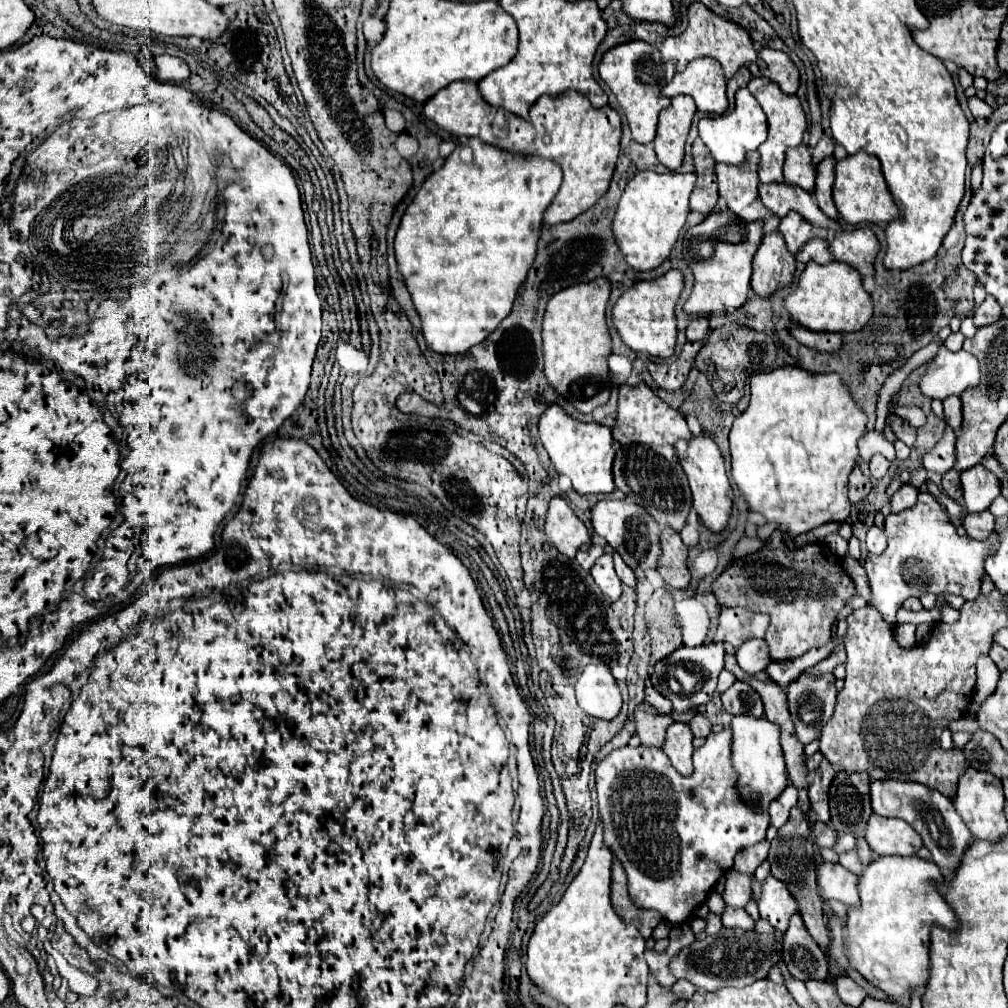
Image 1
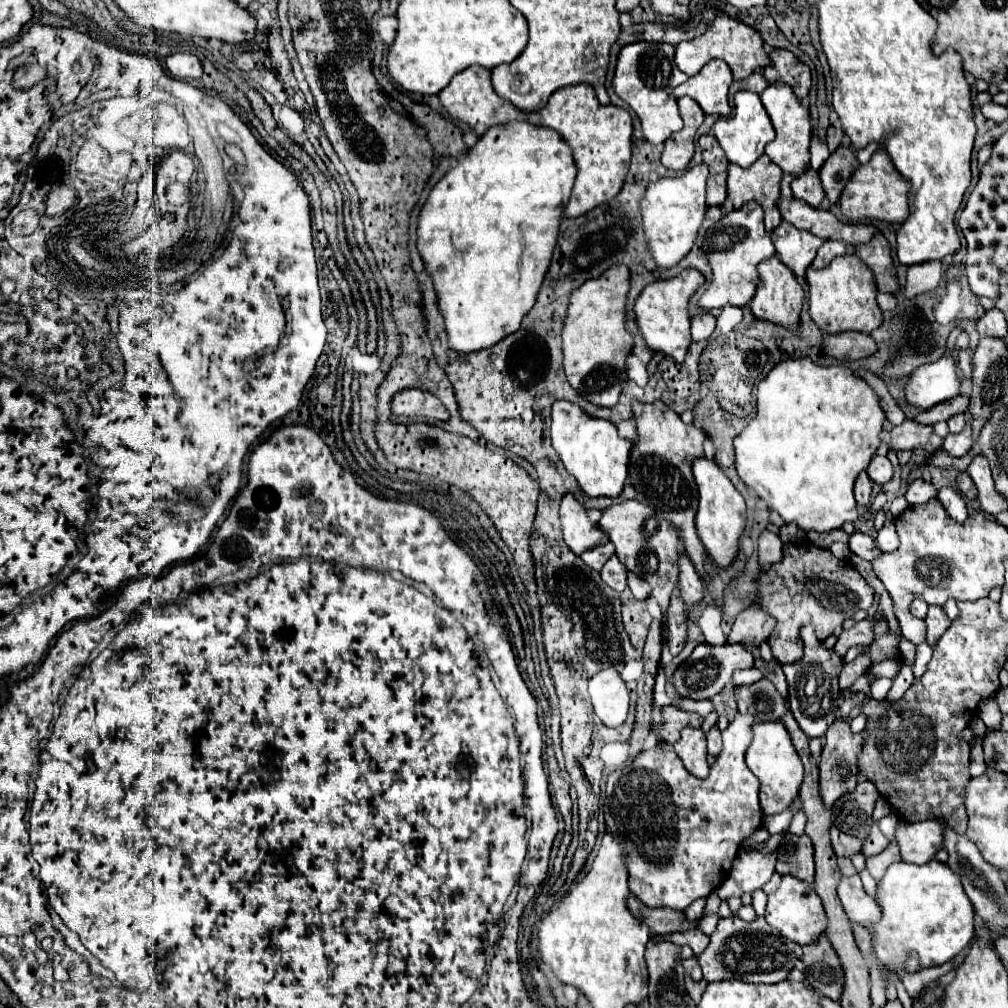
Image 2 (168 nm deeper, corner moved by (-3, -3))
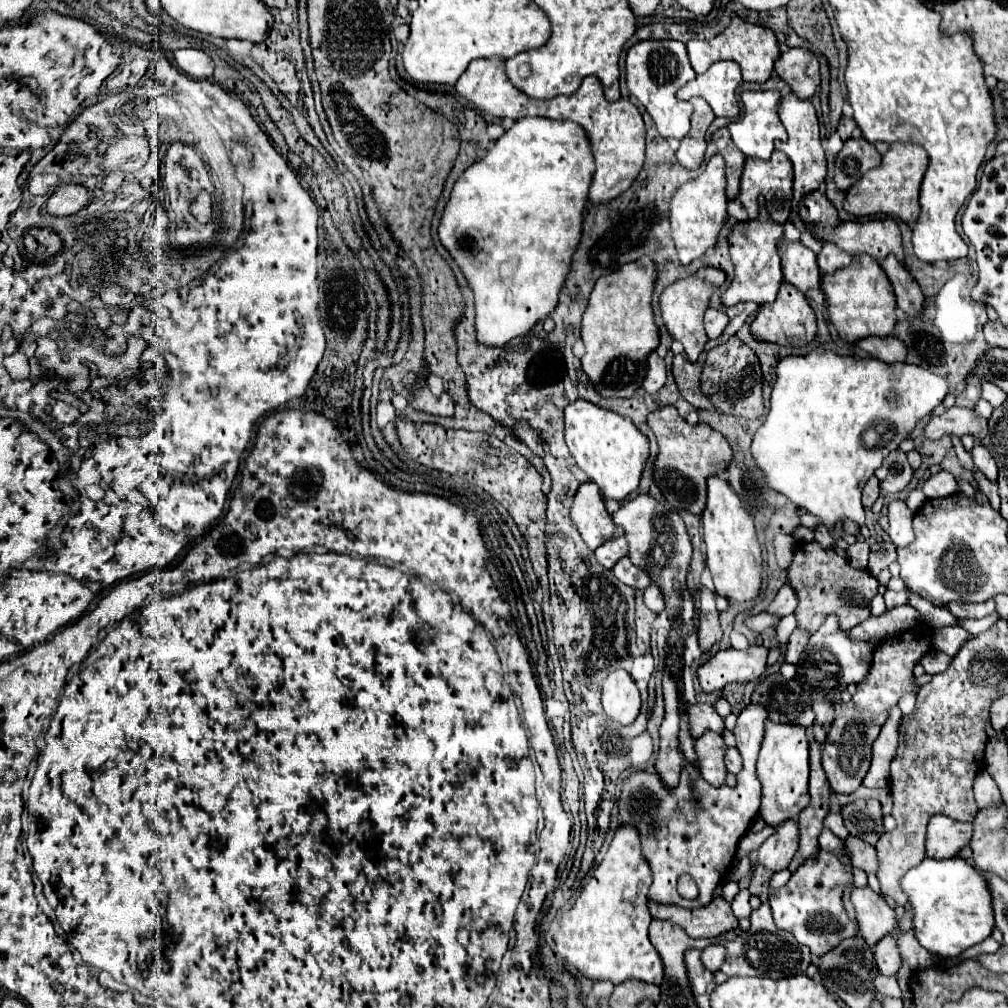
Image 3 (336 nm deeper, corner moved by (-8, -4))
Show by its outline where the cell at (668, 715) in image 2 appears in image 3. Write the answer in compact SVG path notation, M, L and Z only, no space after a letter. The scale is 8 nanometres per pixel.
M711 704L687 706L687 718L691 722L691 732L695 738L699 738L699 734L703 734L705 730L713 730L717 734L723 734L725 730L725 722L721 720L721 716L715 712Z

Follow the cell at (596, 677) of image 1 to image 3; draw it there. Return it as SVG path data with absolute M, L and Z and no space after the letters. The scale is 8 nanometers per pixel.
M615 670L603 682L603 708L619 724L631 724L641 710L639 690L625 670Z

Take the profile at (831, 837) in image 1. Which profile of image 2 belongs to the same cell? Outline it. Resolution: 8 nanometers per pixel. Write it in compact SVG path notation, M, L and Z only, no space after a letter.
M832 827L830 829L830 839L832 839L832 849L838 857L852 857L854 853L858 853L862 849L862 841L856 837L850 837L846 833L842 833L840 829Z

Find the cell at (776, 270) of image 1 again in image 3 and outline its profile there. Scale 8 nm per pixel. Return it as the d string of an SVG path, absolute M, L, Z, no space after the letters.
M783 282L777 294L777 300L773 304L765 304L759 308L757 318L751 324L751 334L759 342L771 342L781 346L807 346L817 332L815 314L805 298L803 292L799 292L795 286Z

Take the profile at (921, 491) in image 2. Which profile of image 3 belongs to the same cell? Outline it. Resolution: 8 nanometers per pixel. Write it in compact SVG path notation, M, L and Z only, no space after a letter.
M941 470L923 484L923 492L927 498L947 498L957 492L957 478L951 472Z

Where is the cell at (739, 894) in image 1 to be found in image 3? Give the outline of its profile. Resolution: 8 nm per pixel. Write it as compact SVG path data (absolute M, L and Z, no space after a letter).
M787 820L777 826L775 834L771 834L759 850L751 852L751 862L763 864L765 868L777 872L777 870L783 870L789 866L797 848L799 848L797 822Z

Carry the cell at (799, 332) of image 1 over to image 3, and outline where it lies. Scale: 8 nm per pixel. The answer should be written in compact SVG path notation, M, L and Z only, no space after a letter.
M895 336L863 338L863 340L859 340L859 348L863 348L871 356L875 356L883 362L889 362L889 364L891 362L905 362L905 356L907 356L907 348Z

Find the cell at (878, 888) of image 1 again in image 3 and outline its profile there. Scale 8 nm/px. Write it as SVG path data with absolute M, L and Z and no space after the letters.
M959 856L949 860L925 858L903 876L901 888L909 896L909 904L913 904L915 938L931 954L959 956L963 950L989 938L995 928L987 882L983 882L983 874L975 866Z

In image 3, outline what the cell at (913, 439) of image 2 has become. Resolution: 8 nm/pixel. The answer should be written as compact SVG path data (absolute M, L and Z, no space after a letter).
M957 408L945 410L941 416L931 418L931 422L925 428L925 440L937 440L945 434L953 436L973 436L977 440L983 440L983 434L987 434L987 418L979 416L973 408Z

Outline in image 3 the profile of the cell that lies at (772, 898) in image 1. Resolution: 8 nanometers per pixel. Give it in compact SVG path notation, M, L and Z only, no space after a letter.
M819 848L815 856L811 856L797 872L791 874L789 882L783 888L769 890L769 906L773 912L773 920L779 928L791 932L799 944L809 946L811 954L823 956L831 952L841 940L857 934L857 922L853 922L843 908L843 890L853 886L851 866L841 862L839 852Z

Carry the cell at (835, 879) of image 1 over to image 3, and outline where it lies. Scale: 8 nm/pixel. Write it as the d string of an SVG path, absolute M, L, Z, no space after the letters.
M869 886L853 888L851 902L857 910L859 934L869 946L875 946L883 936L891 934L895 928L895 910Z

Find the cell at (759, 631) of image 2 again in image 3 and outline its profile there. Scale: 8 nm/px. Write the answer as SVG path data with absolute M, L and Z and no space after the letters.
M783 584L783 588L777 592L775 600L769 604L767 612L777 614L779 618L783 618L783 616L795 612L797 602L799 602L799 600L795 598L795 590L791 590L791 584Z

